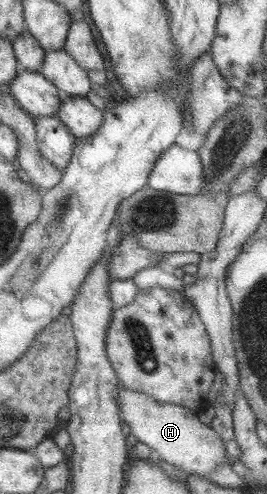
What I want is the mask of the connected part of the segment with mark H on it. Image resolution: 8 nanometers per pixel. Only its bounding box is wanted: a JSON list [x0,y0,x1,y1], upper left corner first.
[119,384,232,478]

